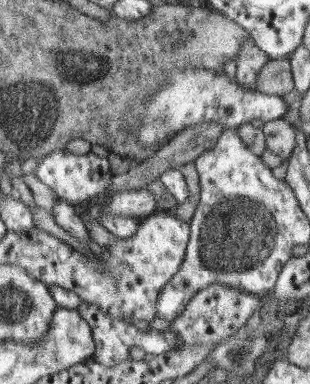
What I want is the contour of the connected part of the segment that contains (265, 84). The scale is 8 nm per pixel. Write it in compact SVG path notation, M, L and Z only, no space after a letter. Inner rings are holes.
M288 58L268 59L255 79L255 91L282 96L293 89Z

